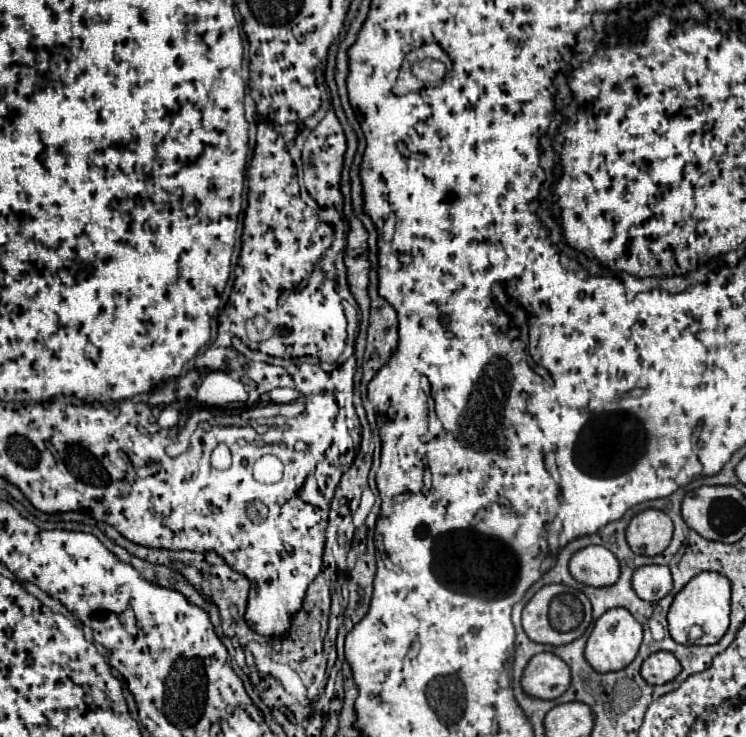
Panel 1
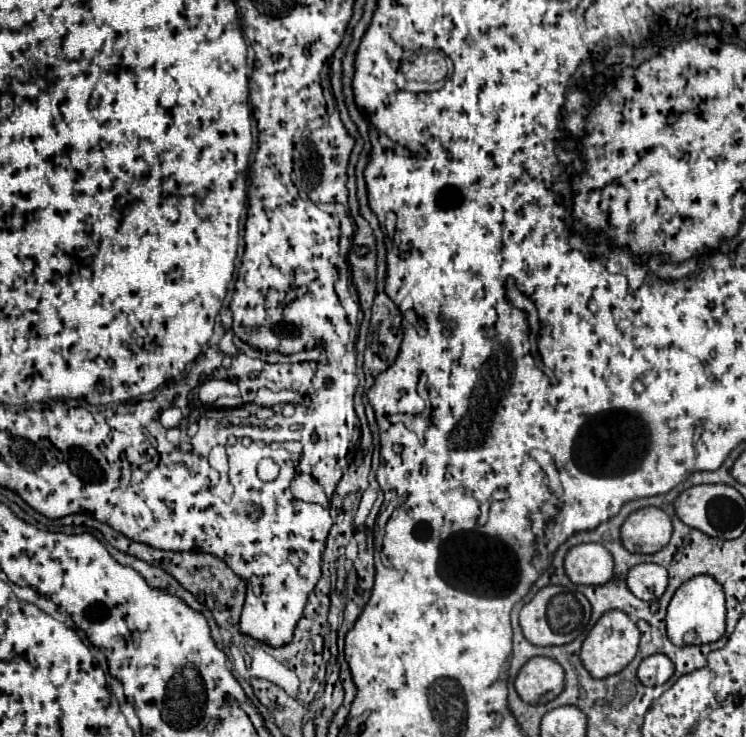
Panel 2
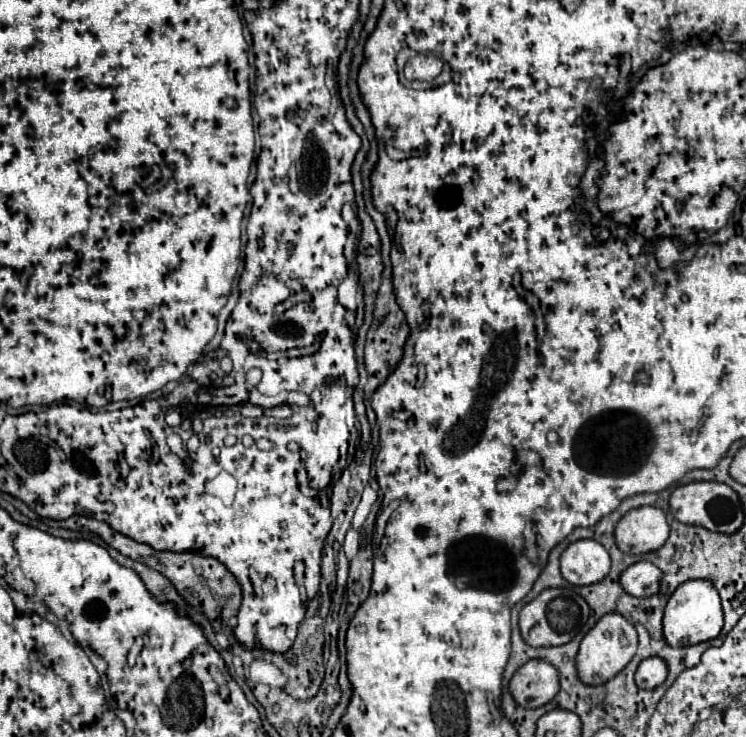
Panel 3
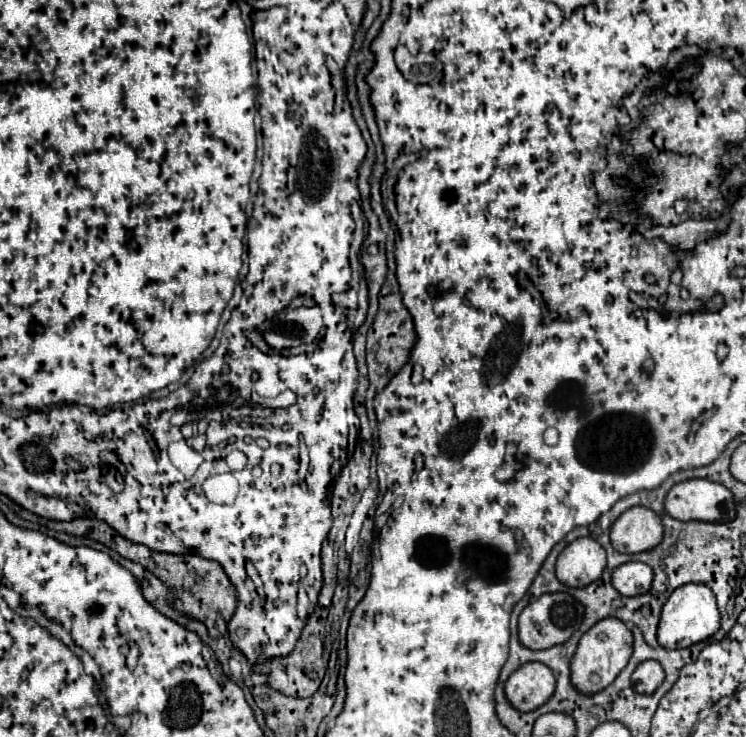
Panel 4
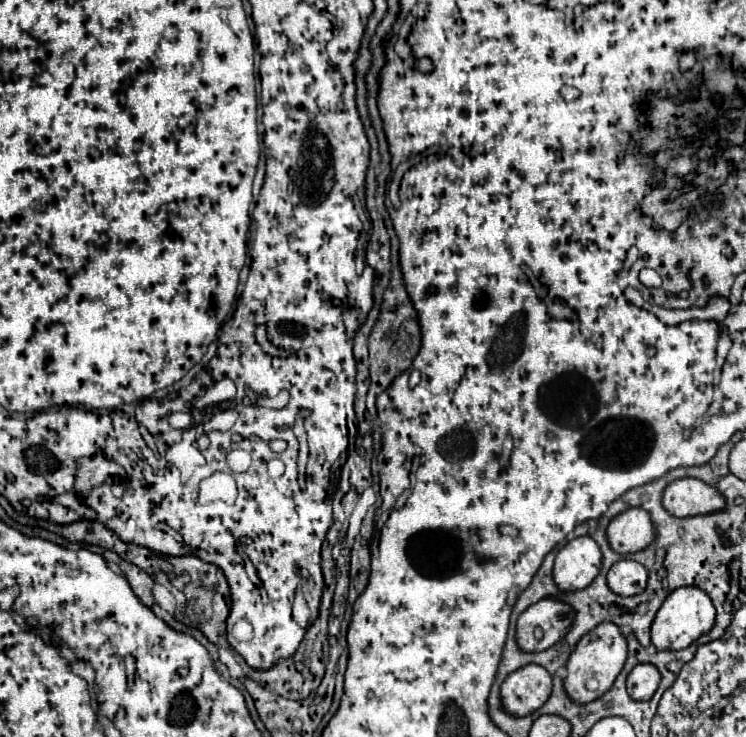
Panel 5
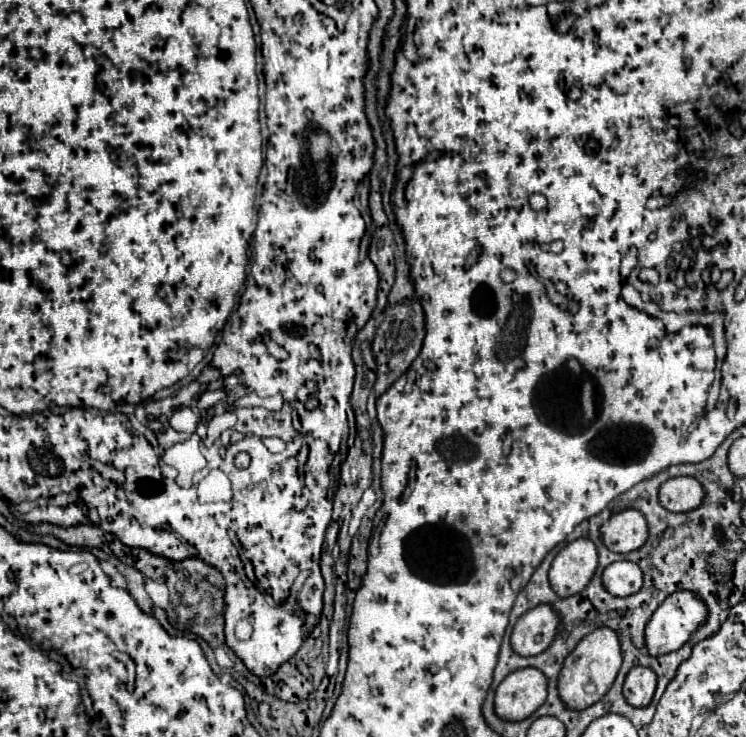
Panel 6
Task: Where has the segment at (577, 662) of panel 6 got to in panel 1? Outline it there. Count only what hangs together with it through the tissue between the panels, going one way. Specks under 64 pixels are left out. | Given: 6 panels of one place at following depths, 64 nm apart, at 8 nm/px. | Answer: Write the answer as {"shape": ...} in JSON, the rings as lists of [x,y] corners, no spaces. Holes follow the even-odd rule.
{"shape":[[[612,608],[596,620],[584,648],[584,658],[600,674],[616,672],[626,668],[636,658],[640,642],[642,642],[642,626],[634,620],[634,616],[626,608]]]}

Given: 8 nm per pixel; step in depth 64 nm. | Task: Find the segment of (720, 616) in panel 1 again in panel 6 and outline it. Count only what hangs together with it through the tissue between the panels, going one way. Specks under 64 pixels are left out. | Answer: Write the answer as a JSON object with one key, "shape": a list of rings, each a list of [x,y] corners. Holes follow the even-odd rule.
{"shape":[[[674,592],[670,594],[660,606],[658,610],[652,614],[652,618],[646,624],[644,630],[644,640],[646,640],[646,648],[650,656],[660,656],[660,654],[668,654],[674,652],[678,648],[684,646],[684,642],[690,640],[692,632],[704,624],[708,612],[704,608],[704,602],[696,598],[696,594],[692,592]]]}

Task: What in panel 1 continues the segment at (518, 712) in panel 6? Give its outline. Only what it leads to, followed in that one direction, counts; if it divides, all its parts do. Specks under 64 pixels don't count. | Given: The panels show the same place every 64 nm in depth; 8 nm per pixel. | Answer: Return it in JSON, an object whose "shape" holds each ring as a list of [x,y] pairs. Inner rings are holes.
{"shape":[[[542,652],[528,662],[520,684],[524,694],[532,698],[554,700],[566,692],[570,684],[570,672],[558,656]]]}

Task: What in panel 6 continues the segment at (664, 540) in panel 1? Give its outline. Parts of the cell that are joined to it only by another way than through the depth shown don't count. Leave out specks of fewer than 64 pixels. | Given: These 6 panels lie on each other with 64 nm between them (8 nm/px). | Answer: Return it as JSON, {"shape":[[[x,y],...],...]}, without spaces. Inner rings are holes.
{"shape":[[[622,510],[614,512],[602,528],[602,542],[612,552],[632,552],[638,550],[646,538],[648,538],[648,524],[644,520],[644,514],[638,510]]]}

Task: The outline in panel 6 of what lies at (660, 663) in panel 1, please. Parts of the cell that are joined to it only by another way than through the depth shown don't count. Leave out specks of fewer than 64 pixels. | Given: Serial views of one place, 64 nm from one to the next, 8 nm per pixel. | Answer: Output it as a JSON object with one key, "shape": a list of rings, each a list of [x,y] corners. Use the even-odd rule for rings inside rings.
{"shape":[[[632,668],[624,680],[624,698],[634,708],[644,708],[650,704],[656,690],[656,674],[650,668]]]}

